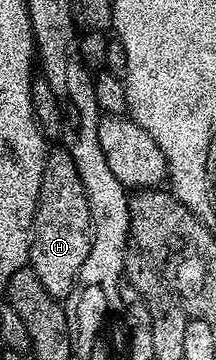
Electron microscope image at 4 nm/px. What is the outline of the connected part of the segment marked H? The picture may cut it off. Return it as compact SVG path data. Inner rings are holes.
M49 151L44 162L40 203L36 205L36 222L30 232L30 267L50 295L64 298L75 286L82 262L90 254L92 219L82 178L78 178L78 166L74 166L74 158L70 158L68 151L59 151Z

